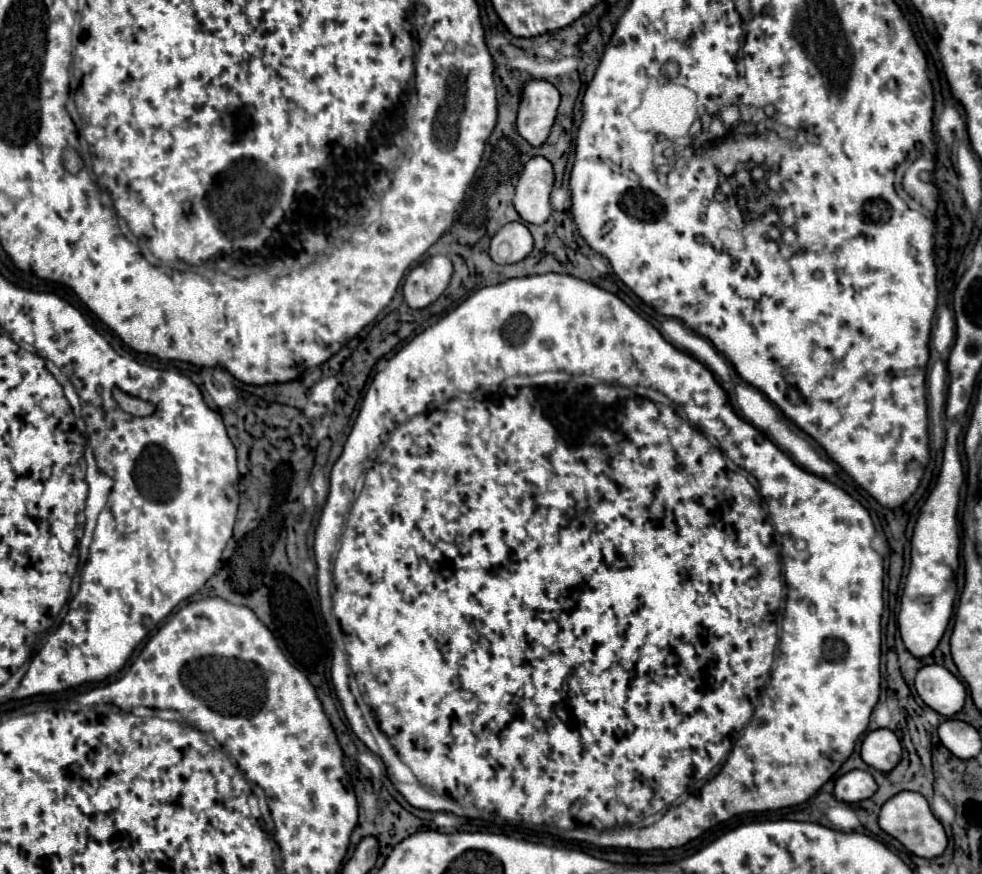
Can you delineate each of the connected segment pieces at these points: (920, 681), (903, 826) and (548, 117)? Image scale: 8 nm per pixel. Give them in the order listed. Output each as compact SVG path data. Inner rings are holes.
M923 666L915 676L915 690L919 698L935 712L951 718L965 702L965 686L943 666Z
M899 792L893 798L889 798L879 812L879 826L889 836L899 840L909 852L913 852L921 858L941 856L947 846L947 834L945 834L941 822L931 814L927 800L917 792Z
M531 80L523 88L517 128L531 146L541 146L549 138L559 100L561 96L557 88L545 80Z

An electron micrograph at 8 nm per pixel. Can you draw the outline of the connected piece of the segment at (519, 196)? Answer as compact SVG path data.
M531 158L515 188L515 210L525 222L545 224L551 216L549 194L555 182L553 164L547 158Z

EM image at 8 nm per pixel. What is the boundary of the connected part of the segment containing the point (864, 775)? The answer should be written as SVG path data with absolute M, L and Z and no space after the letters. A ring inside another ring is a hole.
M851 770L843 776L837 778L835 782L835 790L833 796L841 802L861 802L865 798L871 798L877 790L877 782L873 780L873 776L865 770Z

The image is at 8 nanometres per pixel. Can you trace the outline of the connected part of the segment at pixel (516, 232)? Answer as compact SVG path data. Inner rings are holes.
M521 222L505 224L493 238L489 254L497 264L515 264L533 250L533 236Z

